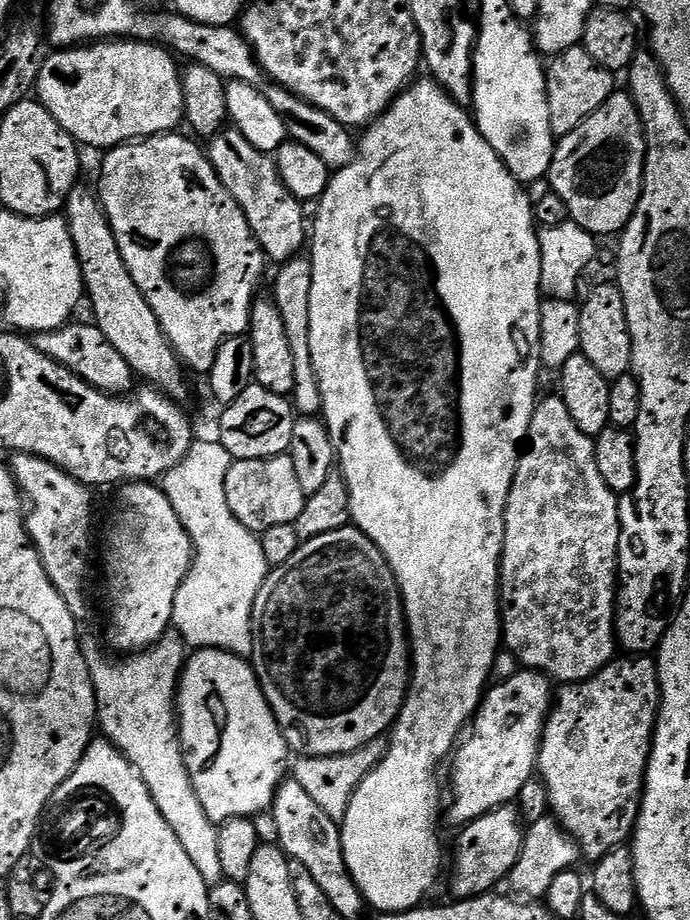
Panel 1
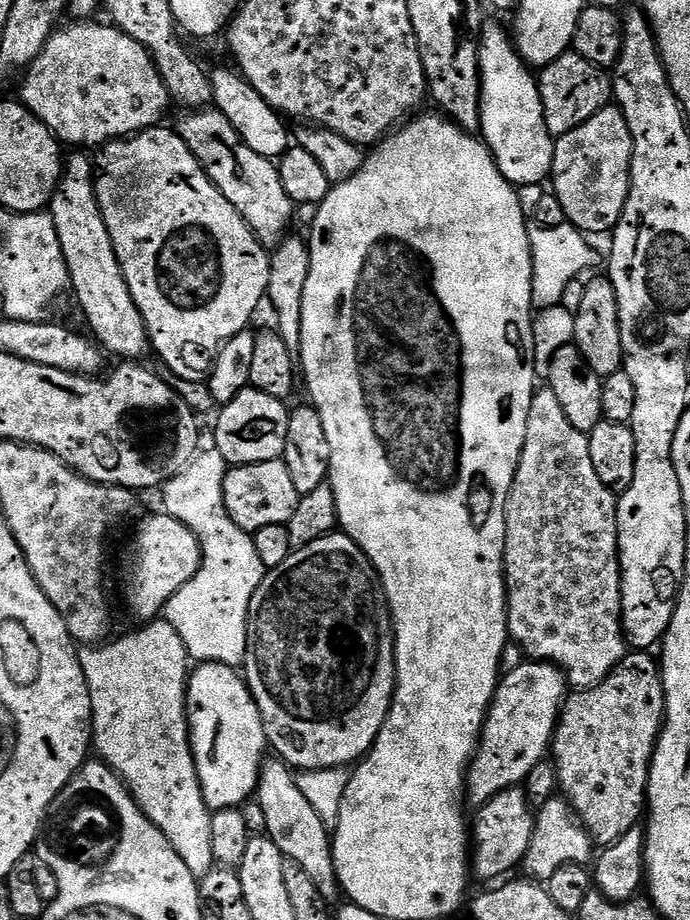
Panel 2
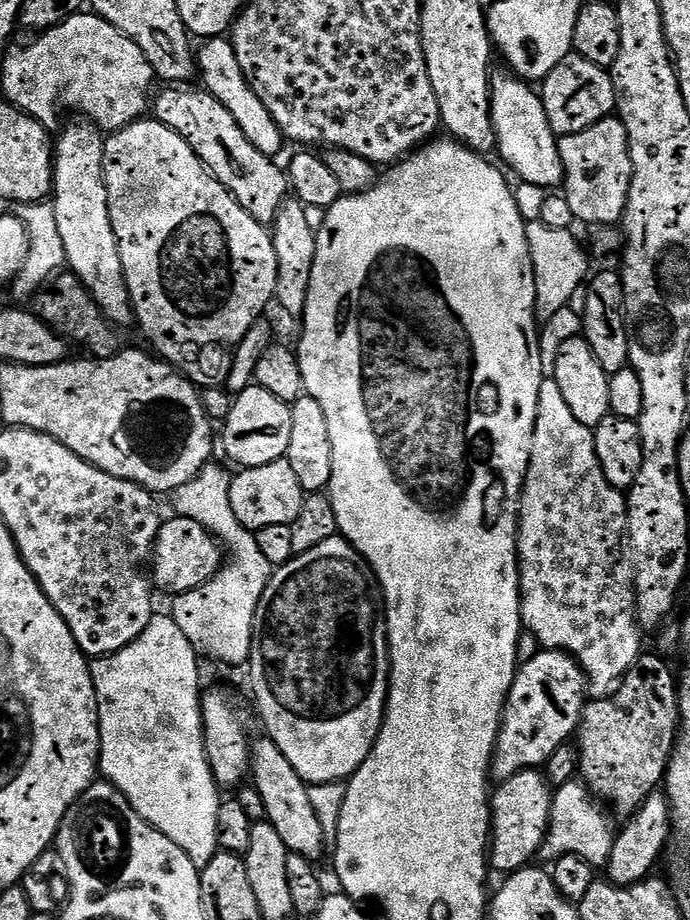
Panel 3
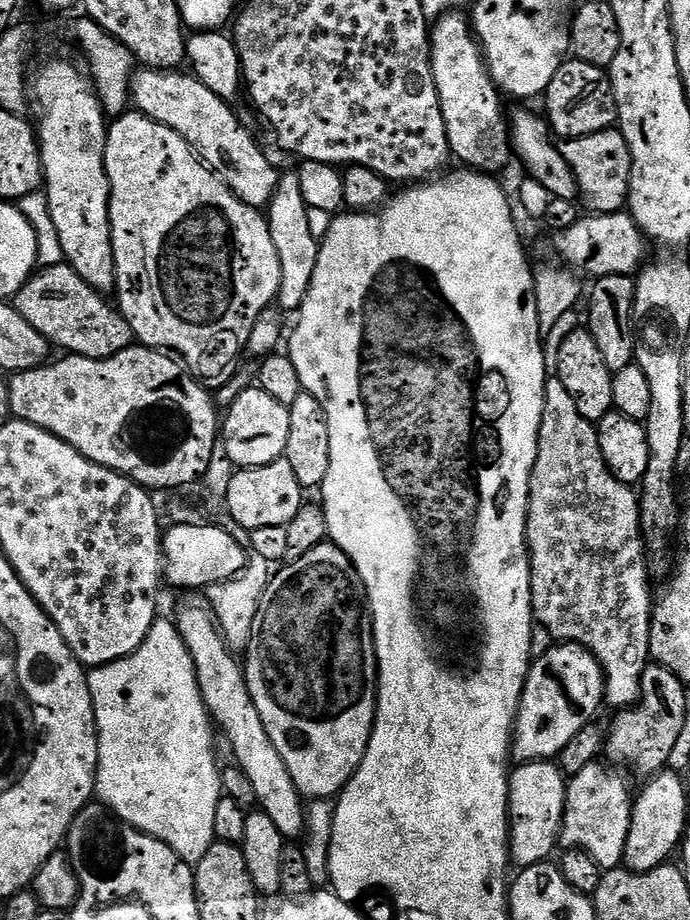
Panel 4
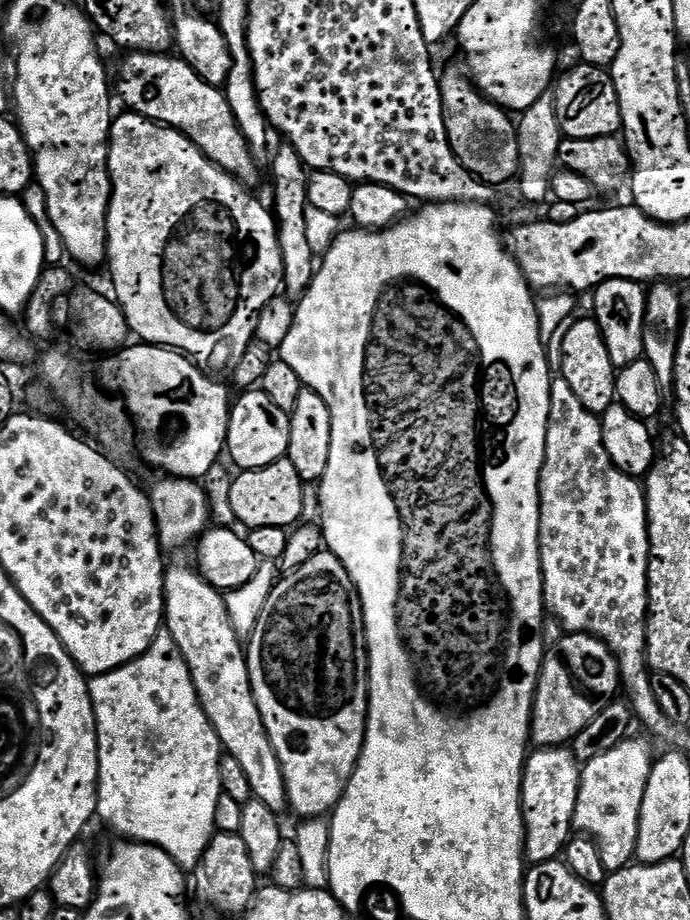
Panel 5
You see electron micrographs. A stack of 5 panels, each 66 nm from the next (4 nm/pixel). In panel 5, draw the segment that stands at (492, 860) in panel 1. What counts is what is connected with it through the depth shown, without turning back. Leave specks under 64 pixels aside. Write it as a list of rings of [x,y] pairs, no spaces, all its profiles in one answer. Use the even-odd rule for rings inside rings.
[[[571,747],[536,748],[524,761],[520,805],[524,811],[524,855],[529,865],[557,859],[574,835],[574,806],[580,789],[581,761]]]

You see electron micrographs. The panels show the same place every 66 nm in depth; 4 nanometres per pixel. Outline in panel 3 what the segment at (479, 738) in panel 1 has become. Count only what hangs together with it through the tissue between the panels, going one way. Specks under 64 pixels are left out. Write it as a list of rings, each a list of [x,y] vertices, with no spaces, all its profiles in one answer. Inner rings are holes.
[[[551,650],[537,653],[517,667],[512,689],[504,704],[496,754],[492,758],[491,775],[497,781],[547,765],[550,754],[554,754],[558,746],[569,743],[580,726],[590,685],[583,669],[576,663],[576,657]]]

